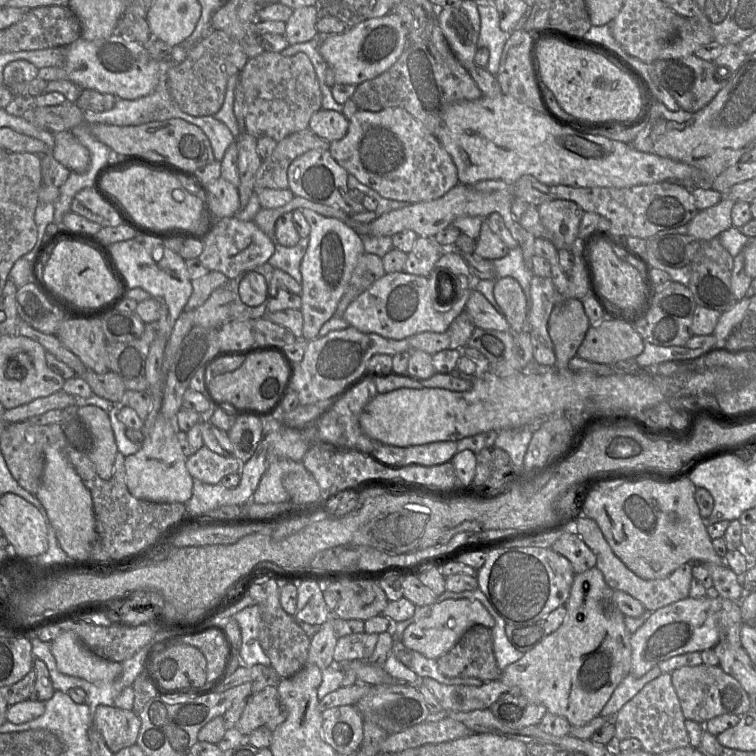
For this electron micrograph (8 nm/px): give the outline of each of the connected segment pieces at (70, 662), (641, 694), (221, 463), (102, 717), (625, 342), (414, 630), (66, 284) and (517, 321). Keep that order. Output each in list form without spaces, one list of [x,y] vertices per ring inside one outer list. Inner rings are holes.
[[[64,631],[56,637],[50,642],[50,650],[57,669],[65,675],[92,683],[108,683],[113,682],[122,673],[121,663],[96,655],[73,631]]]
[[[662,673],[648,682],[618,711],[614,717],[615,735],[610,745],[611,749],[615,749],[615,744],[628,738],[638,739],[642,744],[642,750],[652,754],[690,746],[684,721],[685,718],[671,682],[671,674]]]
[[[205,445],[186,458],[189,474],[205,484],[219,484],[226,475],[240,472],[241,466],[234,456],[221,456]]]
[[[99,705],[93,713],[93,725],[115,754],[123,748],[136,744],[141,722],[133,710]]]
[[[604,318],[587,330],[576,356],[606,365],[635,359],[643,352],[644,341],[633,325],[621,320]]]
[[[448,599],[433,604],[424,616],[406,627],[401,642],[407,650],[419,652],[429,659],[437,660],[447,653],[474,625],[482,625],[491,629],[495,625],[495,620],[491,613],[477,600]]]
[[[64,240],[53,248],[42,278],[61,300],[78,310],[101,309],[112,303],[118,295],[117,284],[108,271],[104,256],[77,241]]]
[[[512,277],[494,280],[494,298],[513,333],[528,330],[527,302],[519,282]]]

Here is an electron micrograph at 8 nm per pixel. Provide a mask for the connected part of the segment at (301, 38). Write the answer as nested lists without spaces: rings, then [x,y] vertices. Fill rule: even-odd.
[[[317,6],[300,7],[292,11],[286,22],[284,37],[289,45],[307,42],[318,34]]]

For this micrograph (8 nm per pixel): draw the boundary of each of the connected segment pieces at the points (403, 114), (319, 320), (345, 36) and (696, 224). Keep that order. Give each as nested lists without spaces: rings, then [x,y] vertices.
[[[386,107],[380,111],[357,109],[349,119],[344,137],[330,142],[328,150],[340,166],[387,199],[408,203],[431,201],[443,196],[459,183],[457,168],[436,136],[401,107]]]
[[[311,209],[300,210],[310,225],[309,244],[300,266],[302,338],[309,341],[317,338],[323,324],[334,316],[358,259],[365,253],[365,249],[361,236],[340,220],[320,215]]]
[[[388,13],[385,16],[371,18],[360,22],[354,26],[349,26],[347,30],[339,34],[329,34],[321,36],[319,53],[334,72],[335,83],[337,84],[360,84],[365,80],[376,77],[389,67],[391,67],[406,47],[406,27],[399,15]]]
[[[721,199],[716,205],[699,211],[687,224],[687,234],[700,241],[718,237],[733,226],[731,211],[734,203],[732,200]]]

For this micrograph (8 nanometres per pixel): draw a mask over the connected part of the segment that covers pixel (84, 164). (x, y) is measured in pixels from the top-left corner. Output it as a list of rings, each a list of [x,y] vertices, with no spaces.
[[[71,131],[53,133],[52,156],[71,172],[85,173],[90,166],[90,153]]]

